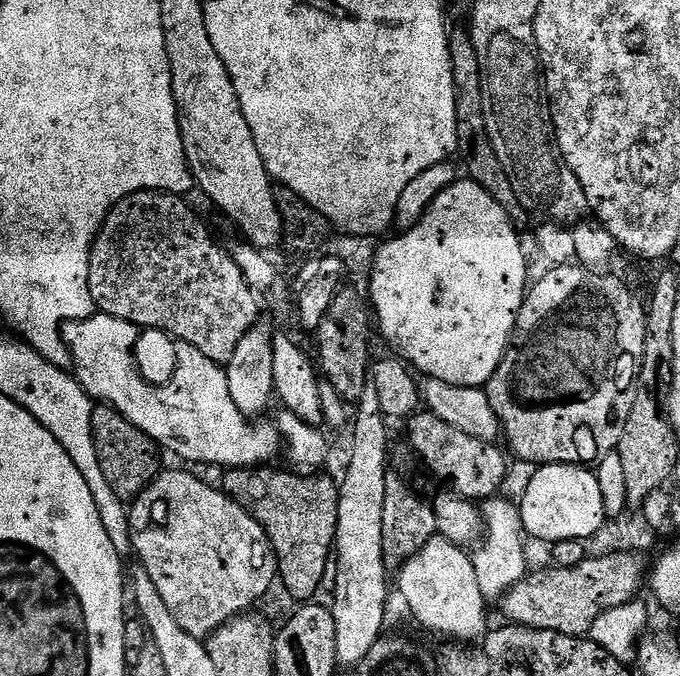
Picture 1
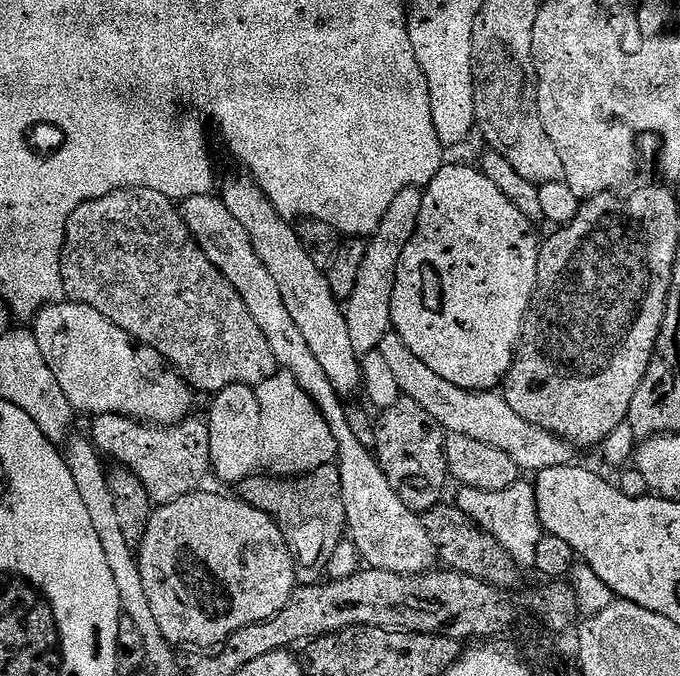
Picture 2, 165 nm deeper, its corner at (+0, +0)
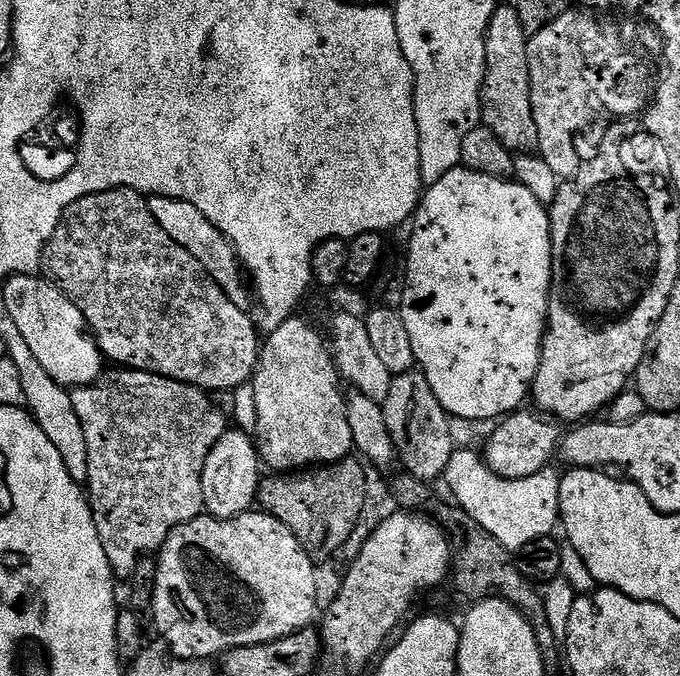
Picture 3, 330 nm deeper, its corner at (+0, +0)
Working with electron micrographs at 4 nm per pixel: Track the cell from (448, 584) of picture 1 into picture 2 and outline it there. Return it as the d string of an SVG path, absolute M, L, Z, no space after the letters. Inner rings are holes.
M209 194L183 201L179 205L180 217L184 219L202 254L206 254L206 258L210 258L210 262L218 266L230 286L238 290L242 302L246 302L246 310L250 310L254 322L258 322L258 330L266 334L266 342L270 342L270 350L274 350L277 365L295 378L297 389L311 398L319 419L320 416L324 419L324 424L336 443L334 460L342 478L347 531L350 539L358 546L361 561L369 568L390 570L403 576L419 576L421 572L429 571L435 565L432 563L437 563L438 553L423 519L410 511L402 498L398 498L394 486L390 486L386 474L380 469L373 451L362 446L358 438L354 438L354 430L350 430L350 422L346 422L345 401L334 390L334 386L330 386L330 378L326 378L318 358L314 358L310 346L306 346L306 338L302 338L297 323L294 318L290 318L290 310L286 310L286 302L282 302L282 294L278 291L270 270L262 266L262 258L258 258L254 250L250 234L246 234L242 222L238 222L238 218L234 218L234 214L226 210L223 199L216 197L215 200L214 197L215 195Z

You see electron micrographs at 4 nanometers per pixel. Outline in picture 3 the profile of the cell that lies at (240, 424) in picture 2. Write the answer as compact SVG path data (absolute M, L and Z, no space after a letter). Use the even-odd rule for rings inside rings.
M229 430L218 438L202 470L204 512L215 520L233 520L257 503L262 479L262 461L257 443L247 432Z

